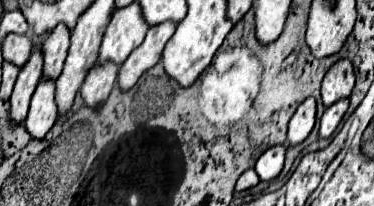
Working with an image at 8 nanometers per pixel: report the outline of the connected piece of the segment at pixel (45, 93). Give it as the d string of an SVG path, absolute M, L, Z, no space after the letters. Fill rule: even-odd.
M41 80L31 98L31 108L25 118L25 128L33 138L45 138L57 120L57 104L53 100L55 80Z

